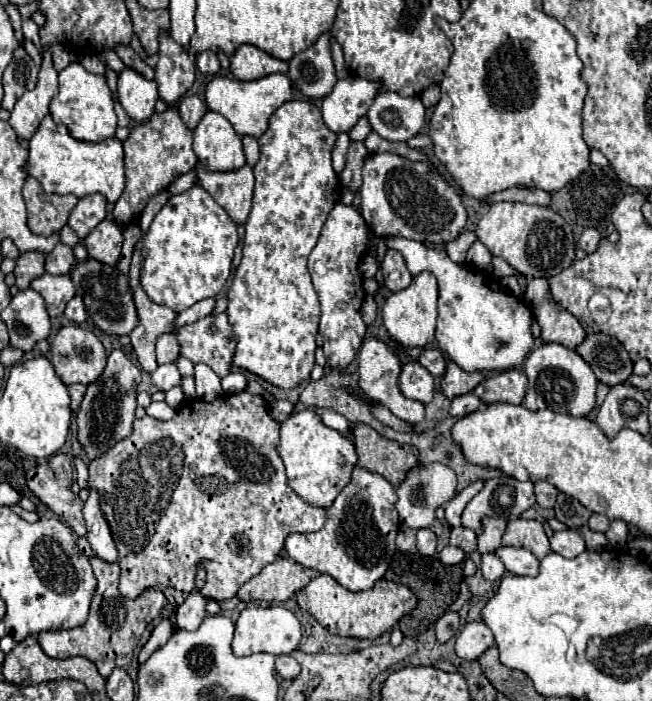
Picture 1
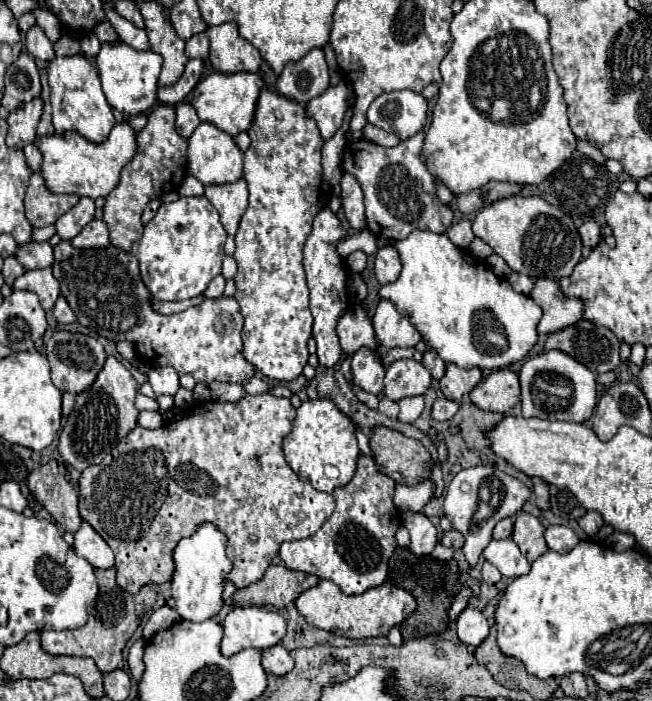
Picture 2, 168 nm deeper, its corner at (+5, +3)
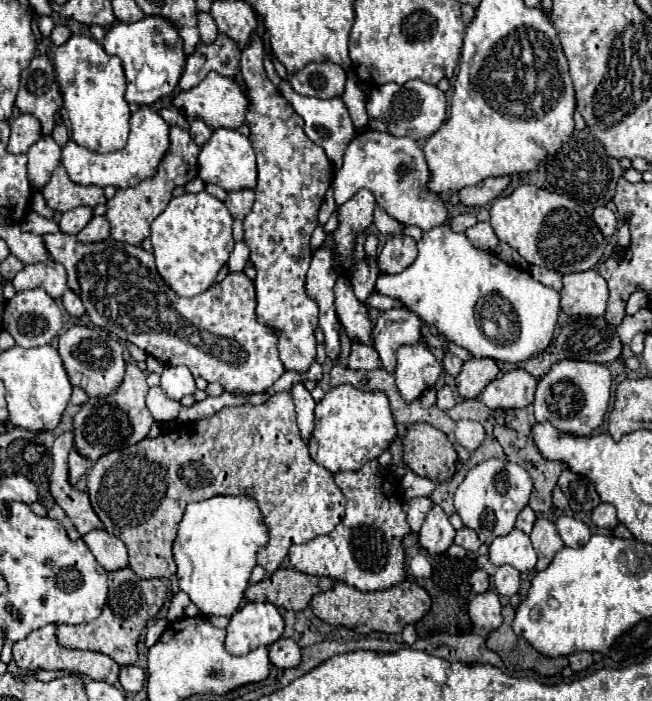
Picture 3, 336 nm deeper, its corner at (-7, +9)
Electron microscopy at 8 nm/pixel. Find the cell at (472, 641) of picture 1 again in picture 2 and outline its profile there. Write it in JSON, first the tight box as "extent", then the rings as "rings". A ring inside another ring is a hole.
{"extent":[456,606,488,648],"rings":[[[468,606],[462,610],[462,614],[456,620],[456,630],[458,630],[458,638],[460,642],[464,642],[470,648],[476,648],[484,642],[484,638],[488,636],[488,620],[482,616],[480,610]]]}

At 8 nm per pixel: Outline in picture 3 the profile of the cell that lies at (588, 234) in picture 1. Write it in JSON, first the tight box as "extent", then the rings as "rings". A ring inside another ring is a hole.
{"extent":[594,206,618,238],"rings":[[[600,206],[600,208],[594,208],[594,222],[598,224],[598,228],[600,228],[600,232],[608,238],[608,236],[612,236],[616,230],[618,230],[618,220],[616,220],[616,214],[610,210],[610,208],[606,208],[606,206]]]}

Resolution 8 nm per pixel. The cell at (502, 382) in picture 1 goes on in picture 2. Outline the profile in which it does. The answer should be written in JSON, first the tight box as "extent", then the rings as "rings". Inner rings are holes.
{"extent":[470,368,520,414],"rings":[[[508,368],[496,370],[488,378],[484,378],[484,382],[478,382],[474,386],[470,400],[482,410],[504,414],[520,404],[518,376]]]}

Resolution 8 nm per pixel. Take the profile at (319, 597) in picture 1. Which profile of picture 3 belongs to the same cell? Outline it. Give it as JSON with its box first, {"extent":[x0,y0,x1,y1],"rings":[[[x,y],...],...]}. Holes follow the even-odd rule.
{"extent":[310,580,432,634],"rings":[[[404,580],[388,590],[378,590],[378,592],[360,592],[344,582],[336,582],[332,590],[316,594],[310,606],[314,614],[328,624],[340,624],[352,630],[362,628],[362,634],[368,632],[394,634],[394,632],[402,632],[404,626],[418,622],[430,610],[432,602],[428,592],[412,580]]]}

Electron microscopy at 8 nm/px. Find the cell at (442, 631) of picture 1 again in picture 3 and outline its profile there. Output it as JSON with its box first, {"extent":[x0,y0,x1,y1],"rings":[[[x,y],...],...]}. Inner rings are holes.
{"extent":[470,570,490,594],"rings":[[[476,570],[470,576],[470,586],[472,586],[472,592],[476,592],[476,594],[486,592],[488,590],[488,584],[490,584],[490,576],[484,570]]]}

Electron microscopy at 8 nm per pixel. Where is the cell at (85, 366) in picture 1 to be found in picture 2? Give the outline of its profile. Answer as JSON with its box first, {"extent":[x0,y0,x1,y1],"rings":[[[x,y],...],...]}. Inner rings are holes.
{"extent":[46,330,106,394],"rings":[[[58,330],[46,342],[46,358],[48,358],[50,368],[52,368],[54,386],[58,386],[62,392],[80,394],[96,380],[96,374],[102,370],[102,364],[106,360],[106,352],[104,352],[104,346],[92,336]]]}

